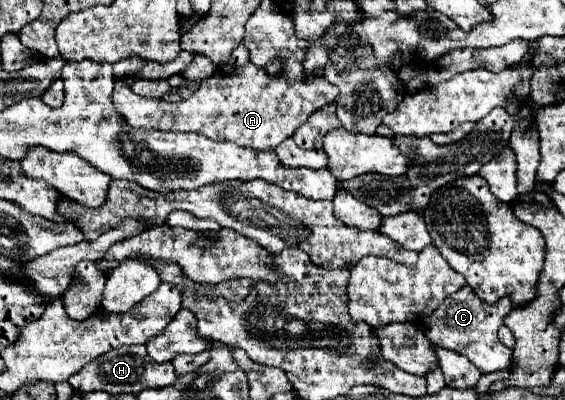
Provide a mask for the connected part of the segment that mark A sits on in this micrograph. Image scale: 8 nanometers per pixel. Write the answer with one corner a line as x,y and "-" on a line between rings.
247,63
241,67
219,67
211,77
199,83
189,99
181,103
137,97
125,81
115,81
113,105
125,117
125,121
137,129
159,129
175,133
193,131
203,133
213,141
231,141
241,147
269,151
291,137
293,131
305,123
311,113
333,103
337,95
339,89
325,77
317,77
317,81
291,83
283,77
273,78
265,69

